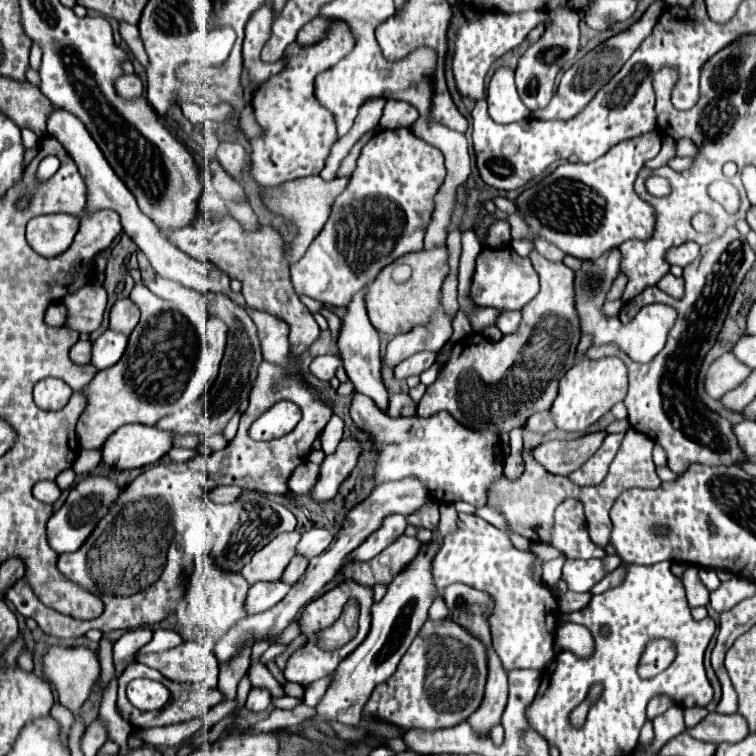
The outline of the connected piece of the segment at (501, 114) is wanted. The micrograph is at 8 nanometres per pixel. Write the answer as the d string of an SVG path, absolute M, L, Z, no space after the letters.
M504 66L492 76L487 88L488 113L494 122L510 124L530 116L530 110L520 102L514 86L514 70Z

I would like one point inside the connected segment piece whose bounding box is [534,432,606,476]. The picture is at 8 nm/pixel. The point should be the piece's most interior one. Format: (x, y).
(558, 456)

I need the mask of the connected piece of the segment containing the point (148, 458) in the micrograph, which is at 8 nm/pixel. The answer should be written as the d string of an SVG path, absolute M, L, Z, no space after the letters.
M128 424L118 428L100 448L100 462L104 466L116 468L116 470L132 470L132 468L142 468L146 464L154 464L160 460L168 450L172 448L174 434L172 432L162 432L156 426L142 426L142 424Z

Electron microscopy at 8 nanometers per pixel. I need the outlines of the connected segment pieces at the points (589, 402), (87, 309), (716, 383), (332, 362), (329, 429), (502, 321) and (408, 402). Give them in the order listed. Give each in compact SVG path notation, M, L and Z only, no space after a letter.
M606 356L600 360L578 360L562 378L560 392L552 404L552 414L556 426L566 432L586 432L590 424L594 424L600 416L604 416L616 402L624 400L628 390L626 366L616 356Z
M100 284L84 286L62 302L68 308L68 328L76 332L94 332L106 310L106 290L100 288Z
M722 354L720 358L716 358L706 376L704 376L704 390L708 396L712 398L722 398L726 392L734 390L740 382L744 382L744 378L748 378L750 370L748 366L740 366L740 362L736 362L736 358L732 358L732 354Z
M324 354L324 356L316 356L312 358L308 370L310 374L314 374L318 380L330 380L336 374L336 368L340 366L340 358L336 358L334 354Z
M332 416L330 422L326 424L326 428L322 430L320 437L321 447L325 455L330 455L335 452L336 446L342 440L342 430L344 430L344 422L338 416Z
M502 312L498 318L496 318L496 328L502 332L502 334L510 334L512 330L516 330L516 326L520 324L520 312Z
M394 394L390 398L390 406L388 406L386 414L392 418L412 416L412 414L416 414L416 402L408 394Z

